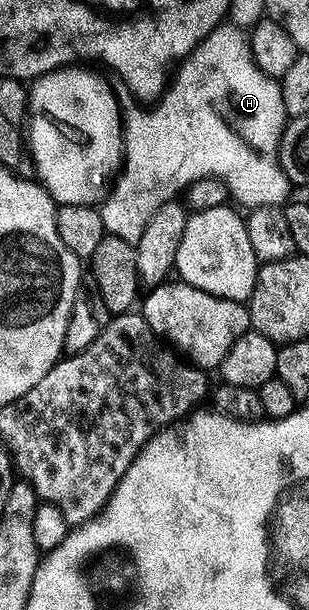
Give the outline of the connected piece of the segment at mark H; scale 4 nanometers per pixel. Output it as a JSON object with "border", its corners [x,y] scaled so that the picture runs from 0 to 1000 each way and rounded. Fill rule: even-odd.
{"border":[[[725,36],[709,44],[693,46],[650,70],[576,107],[579,120],[563,120],[560,130],[537,139],[534,149],[511,159],[502,175],[502,190],[450,190],[460,175],[424,174],[411,184],[401,182],[392,190],[392,211],[398,216],[398,261],[392,264],[392,280],[382,284],[379,293],[369,297],[366,307],[350,313],[340,326],[327,334],[333,349],[333,370],[350,387],[375,387],[405,397],[440,402],[456,390],[456,384],[469,384],[469,370],[482,370],[482,357],[495,357],[495,351],[508,351],[508,344],[521,344],[521,338],[534,338],[534,331],[570,326],[595,311],[608,310],[618,302],[644,293],[715,293],[731,297],[744,315],[744,326],[764,336],[790,334],[790,343],[841,341],[845,338],[916,338],[929,333],[932,321],[948,313],[942,293],[922,284],[903,269],[903,230],[916,225],[919,208],[935,195],[935,187],[922,180],[922,167],[916,166],[916,146],[906,133],[887,125],[861,125],[819,102],[819,89],[812,87],[812,69],[803,54],[767,41]],[[605,177],[631,177],[631,190],[618,190],[618,197],[631,197],[631,203],[605,203]],[[605,210],[631,210],[631,216],[618,216],[618,223],[631,223],[631,230],[644,230],[644,236],[631,236],[631,243],[618,243],[618,256],[605,256]]]}

